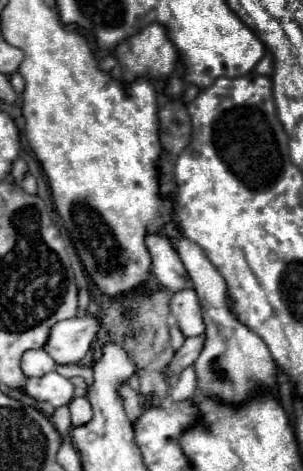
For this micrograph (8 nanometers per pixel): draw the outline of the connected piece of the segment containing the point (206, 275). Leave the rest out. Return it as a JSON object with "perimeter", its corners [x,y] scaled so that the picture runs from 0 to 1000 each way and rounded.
{"perimeter":[[[558,467],[531,488],[564,518],[584,527],[584,539],[637,599],[637,616],[650,620],[663,645],[663,671],[677,684],[677,730],[644,764],[650,790],[650,837],[657,841],[716,841],[743,854],[795,858],[828,841],[828,832],[855,820],[875,820],[888,832],[914,832],[908,824],[908,790],[914,777],[894,760],[888,739],[875,726],[809,696],[782,667],[769,662],[769,641],[756,637],[743,594],[729,594],[729,577],[690,552],[677,552],[677,535],[650,527],[650,518],[624,518],[624,510],[584,510],[584,484],[571,484],[571,467]]]}

